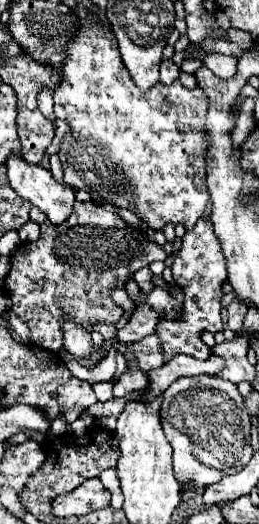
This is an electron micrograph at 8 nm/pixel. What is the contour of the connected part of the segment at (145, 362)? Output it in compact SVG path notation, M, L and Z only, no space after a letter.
M150 334L138 342L132 344L114 344L114 350L126 358L126 366L132 364L132 360L138 364L142 372L160 368L164 362L162 350L160 350L160 338L156 334Z

